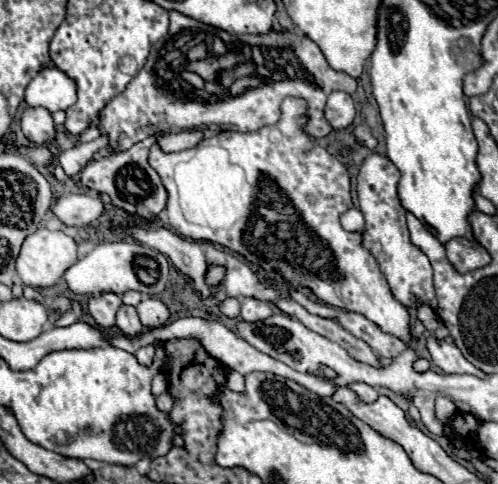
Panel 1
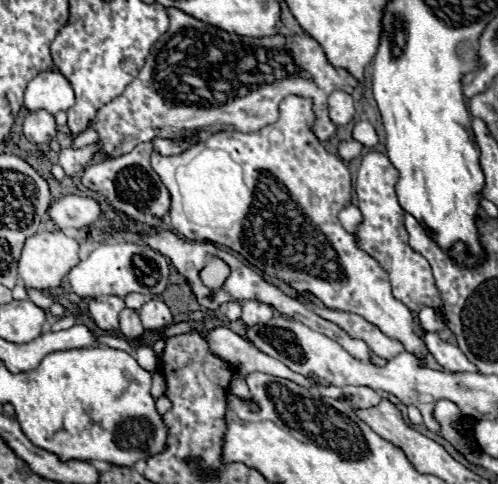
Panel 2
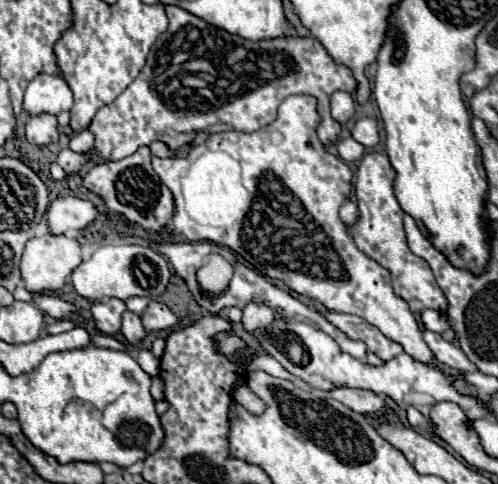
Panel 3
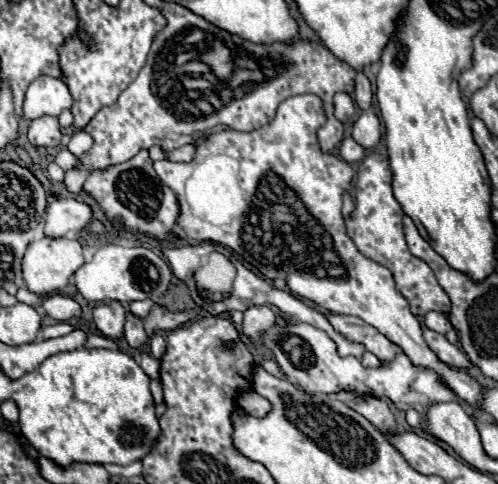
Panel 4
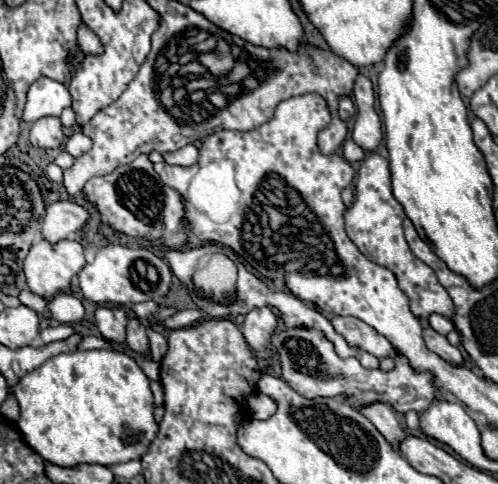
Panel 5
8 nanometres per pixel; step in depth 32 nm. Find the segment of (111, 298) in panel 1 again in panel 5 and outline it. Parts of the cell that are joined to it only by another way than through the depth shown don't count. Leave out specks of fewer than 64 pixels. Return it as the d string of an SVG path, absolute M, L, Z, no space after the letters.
M98 306L94 312L96 326L110 342L124 342L126 314L122 306Z

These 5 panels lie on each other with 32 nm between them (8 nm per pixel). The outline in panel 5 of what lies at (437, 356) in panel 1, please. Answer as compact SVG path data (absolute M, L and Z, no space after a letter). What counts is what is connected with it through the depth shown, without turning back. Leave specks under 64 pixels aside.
M424 328L424 342L426 342L426 346L428 346L432 352L436 352L442 360L446 360L446 362L450 362L450 364L456 364L456 366L462 366L462 364L464 364L462 352L460 352L456 346L452 346L452 344L446 340L446 336L434 332L432 328Z

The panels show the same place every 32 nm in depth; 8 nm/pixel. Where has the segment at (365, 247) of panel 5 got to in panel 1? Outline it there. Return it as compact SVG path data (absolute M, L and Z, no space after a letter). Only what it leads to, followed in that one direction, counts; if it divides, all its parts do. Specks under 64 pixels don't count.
M370 154L358 174L358 202L360 210L366 220L366 230L362 234L364 246L372 252L376 258L382 274L386 276L386 282L394 294L396 300L400 300L412 314L416 314L416 308L412 304L412 298L420 298L424 304L436 308L436 294L434 294L434 284L432 284L432 266L428 256L410 242L408 226L406 226L406 210L400 204L398 198L398 180L400 180L400 170L380 154Z

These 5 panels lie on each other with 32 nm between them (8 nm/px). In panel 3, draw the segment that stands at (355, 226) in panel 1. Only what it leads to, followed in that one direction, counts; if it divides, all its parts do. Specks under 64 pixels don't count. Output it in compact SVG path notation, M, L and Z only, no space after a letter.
M346 199L344 204L342 205L340 209L340 218L346 224L346 226L349 226L350 224L353 224L358 216L358 209L357 205L353 203L351 200Z

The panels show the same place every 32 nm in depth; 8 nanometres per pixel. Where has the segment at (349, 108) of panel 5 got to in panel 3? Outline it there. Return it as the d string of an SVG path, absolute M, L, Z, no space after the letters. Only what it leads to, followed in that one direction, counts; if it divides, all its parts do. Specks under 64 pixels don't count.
M334 92L330 96L330 110L332 110L332 118L340 124L348 122L354 116L354 100L348 92Z

